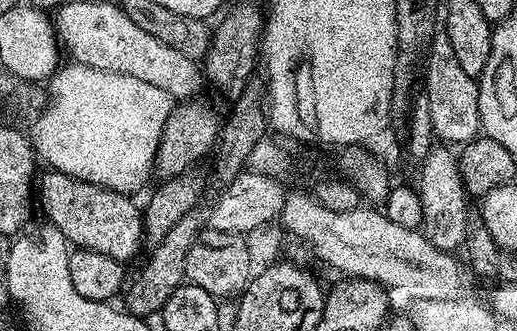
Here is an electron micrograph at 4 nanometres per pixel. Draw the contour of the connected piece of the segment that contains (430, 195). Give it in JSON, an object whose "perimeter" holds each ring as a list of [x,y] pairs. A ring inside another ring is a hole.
{"perimeter":[[[434,145],[420,160],[422,172],[418,175],[416,190],[422,202],[421,230],[426,240],[440,251],[457,252],[466,241],[466,222],[472,211],[466,208],[468,196],[466,187],[458,173],[456,155],[449,146]],[[451,151],[451,152],[450,152]]]}

